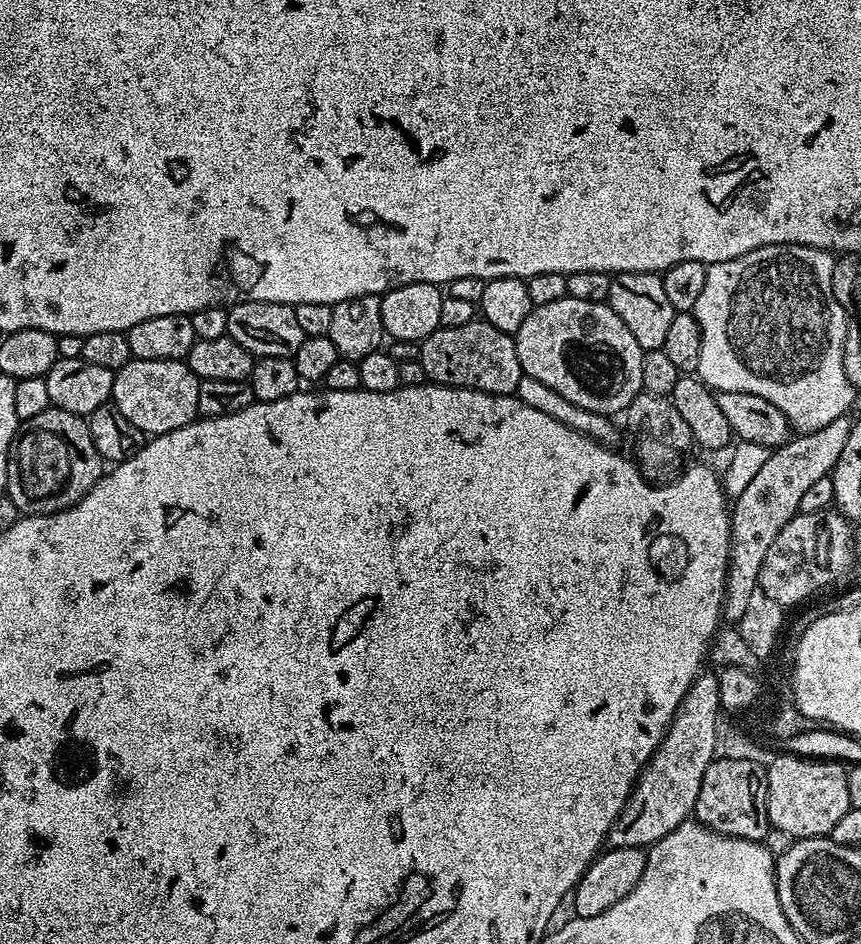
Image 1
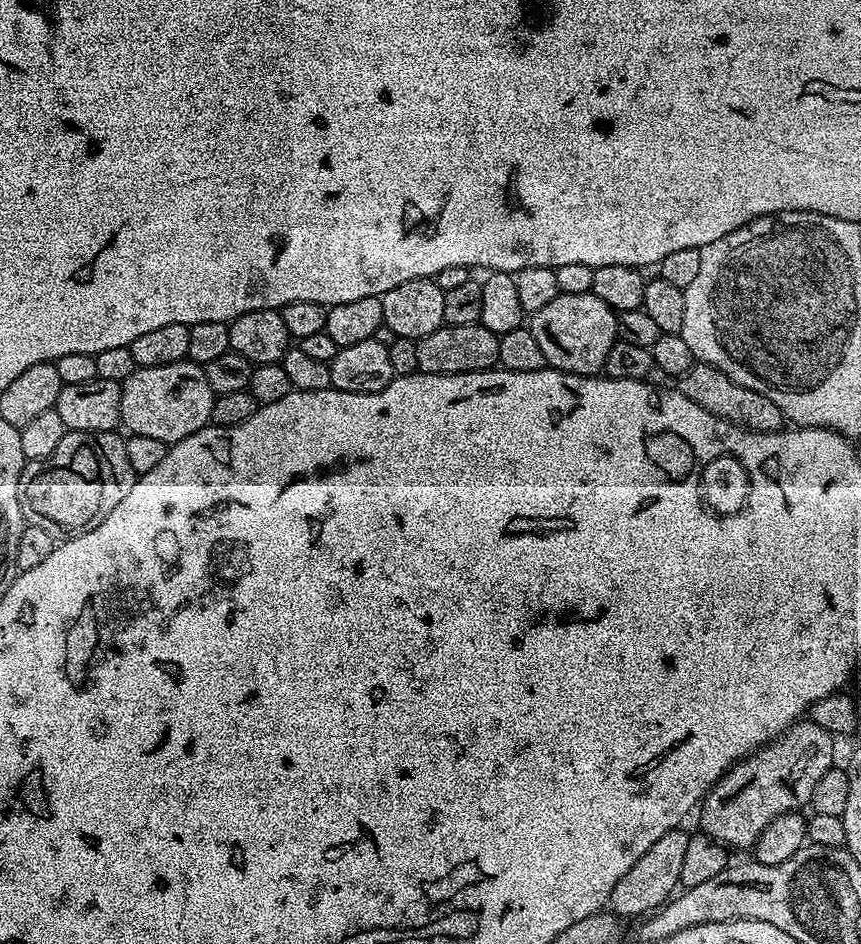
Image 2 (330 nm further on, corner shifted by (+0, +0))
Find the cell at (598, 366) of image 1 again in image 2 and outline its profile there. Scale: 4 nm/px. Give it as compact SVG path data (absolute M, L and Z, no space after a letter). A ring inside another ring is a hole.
M592 291L586 294L562 292L554 298L554 302L531 313L530 327L534 338L538 338L538 346L542 349L547 367L570 374L594 376L605 371L607 354L618 341L616 317L617 313Z

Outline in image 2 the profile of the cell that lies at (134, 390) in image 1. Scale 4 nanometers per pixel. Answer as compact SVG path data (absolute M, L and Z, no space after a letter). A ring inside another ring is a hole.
M179 360L170 366L150 366L137 368L130 378L120 385L120 423L133 436L142 438L158 438L158 442L166 445L177 444L190 434L209 427L212 419L212 407L217 395L210 390L210 382L206 382L203 367L193 364L191 360Z

